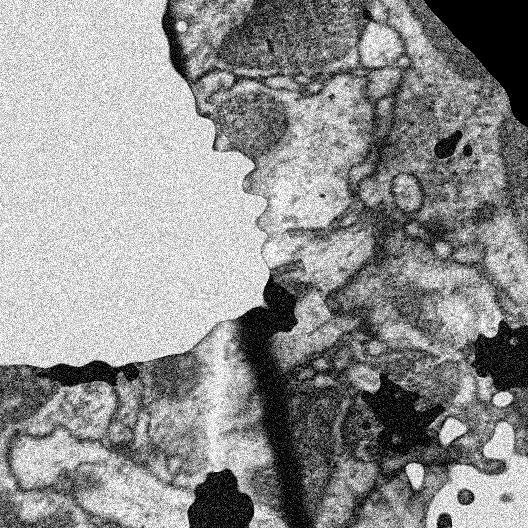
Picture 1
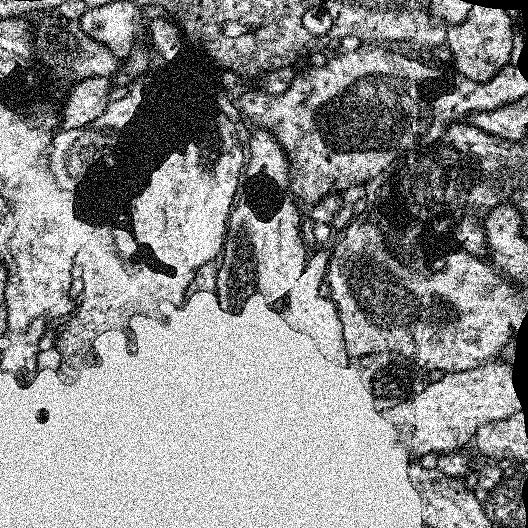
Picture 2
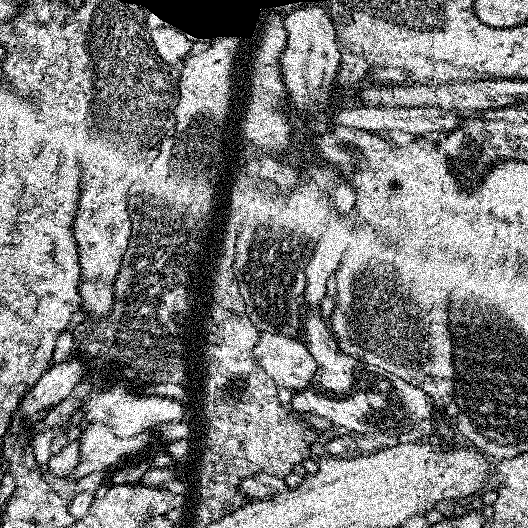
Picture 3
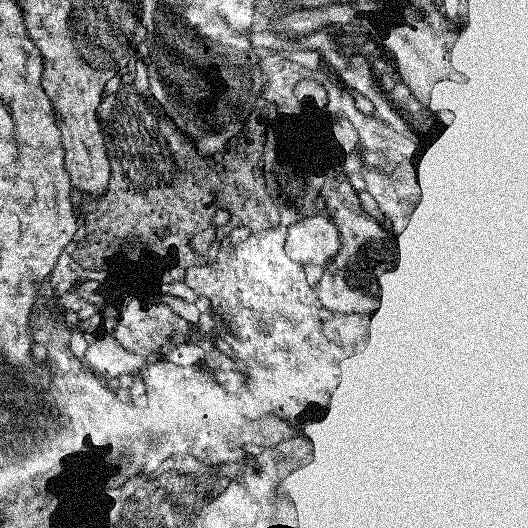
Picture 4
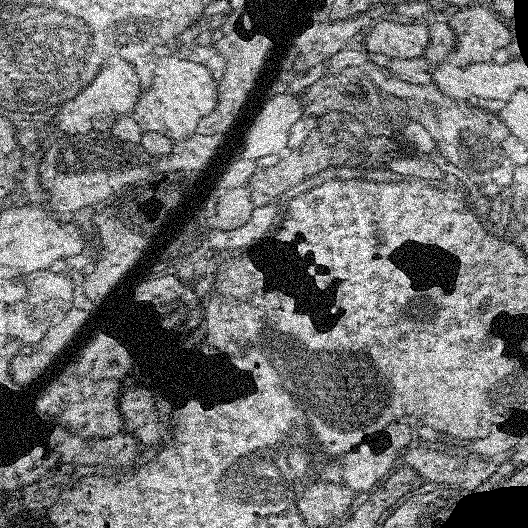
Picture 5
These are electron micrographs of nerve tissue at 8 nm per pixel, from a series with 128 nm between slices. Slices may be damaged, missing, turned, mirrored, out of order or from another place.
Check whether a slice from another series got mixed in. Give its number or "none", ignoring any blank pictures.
5

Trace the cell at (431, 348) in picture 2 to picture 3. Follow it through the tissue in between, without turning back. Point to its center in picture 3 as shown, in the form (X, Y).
(388, 319)

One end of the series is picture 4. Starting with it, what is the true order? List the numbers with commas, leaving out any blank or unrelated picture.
4, 3, 1, 2

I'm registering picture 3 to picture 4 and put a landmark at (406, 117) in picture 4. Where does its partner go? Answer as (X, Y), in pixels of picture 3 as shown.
(387, 221)

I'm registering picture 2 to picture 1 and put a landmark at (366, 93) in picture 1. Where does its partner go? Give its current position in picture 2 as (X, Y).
(142, 49)

